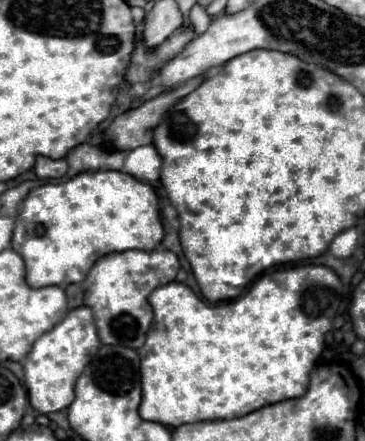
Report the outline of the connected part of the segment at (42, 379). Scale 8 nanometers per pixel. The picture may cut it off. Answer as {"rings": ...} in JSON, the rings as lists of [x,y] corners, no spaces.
{"rings":[[[78,307],[68,311],[68,315],[48,333],[44,333],[30,349],[24,359],[24,383],[28,387],[30,405],[38,413],[54,413],[66,409],[74,399],[74,385],[92,355],[100,347],[96,335],[96,323],[90,307]]]}

